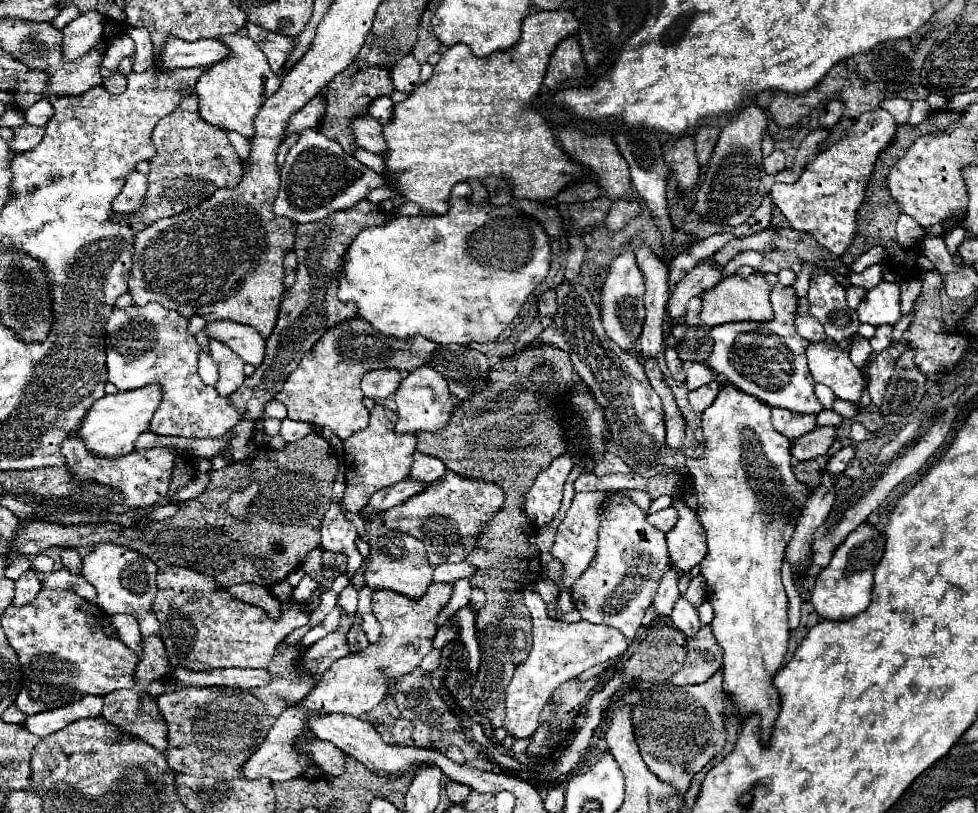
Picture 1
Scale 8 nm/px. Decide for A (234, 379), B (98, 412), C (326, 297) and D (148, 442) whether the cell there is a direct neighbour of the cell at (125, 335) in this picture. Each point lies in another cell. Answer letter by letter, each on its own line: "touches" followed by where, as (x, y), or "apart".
A: touches (219, 393)
B: touches (144, 386)
C: touches (234, 407)
D: touches (156, 432)

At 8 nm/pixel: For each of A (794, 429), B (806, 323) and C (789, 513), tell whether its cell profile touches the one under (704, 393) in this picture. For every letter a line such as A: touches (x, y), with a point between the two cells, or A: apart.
A: apart
B: apart
C: touches (713, 401)

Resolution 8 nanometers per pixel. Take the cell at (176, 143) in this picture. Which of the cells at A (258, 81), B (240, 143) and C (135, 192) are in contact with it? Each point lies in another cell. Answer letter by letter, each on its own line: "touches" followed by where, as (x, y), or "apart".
A: touches (204, 118)
B: touches (232, 146)
C: touches (142, 202)

